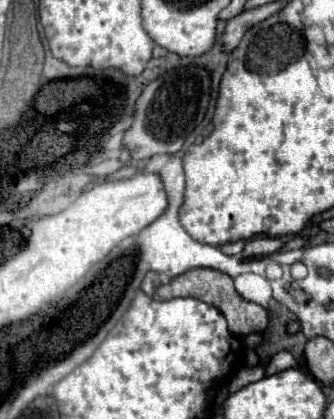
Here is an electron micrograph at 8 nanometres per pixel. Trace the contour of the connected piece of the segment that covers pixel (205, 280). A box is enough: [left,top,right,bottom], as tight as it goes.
[155,269,269,335]

